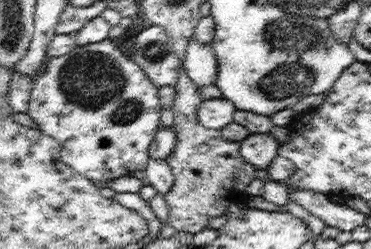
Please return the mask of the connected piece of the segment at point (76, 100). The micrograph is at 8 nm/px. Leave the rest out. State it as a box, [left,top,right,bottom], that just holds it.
[27,40,161,182]

